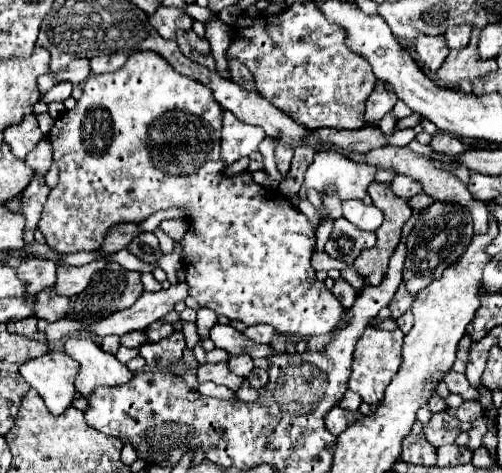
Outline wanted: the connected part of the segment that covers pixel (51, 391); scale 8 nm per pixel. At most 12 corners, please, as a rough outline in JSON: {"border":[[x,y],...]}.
{"border":[[50,351],[22,365],[20,375],[50,413],[74,401],[78,361]]}

